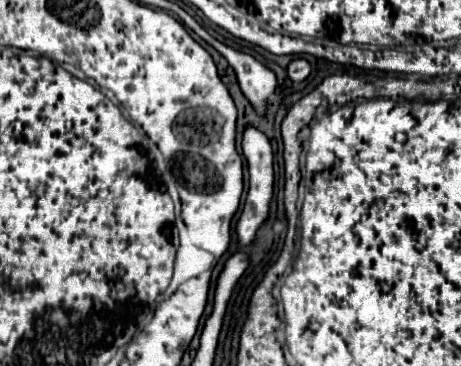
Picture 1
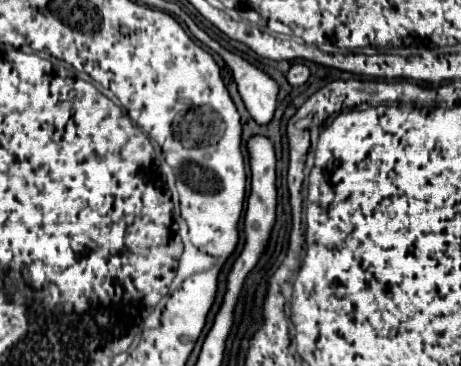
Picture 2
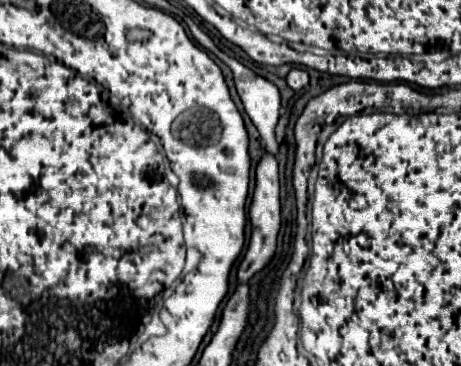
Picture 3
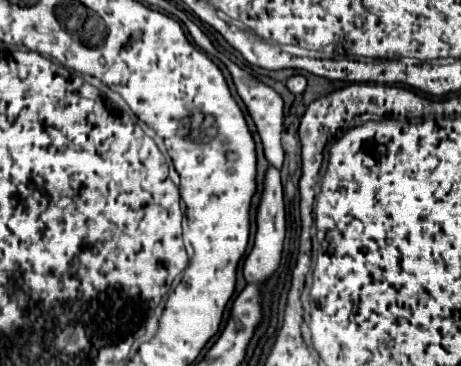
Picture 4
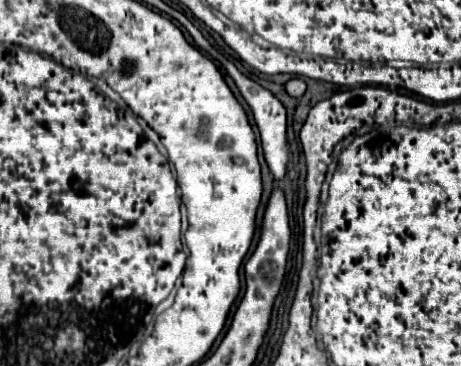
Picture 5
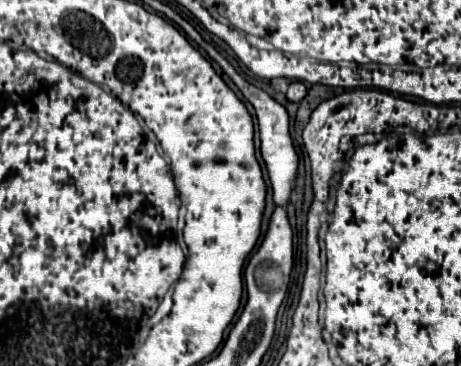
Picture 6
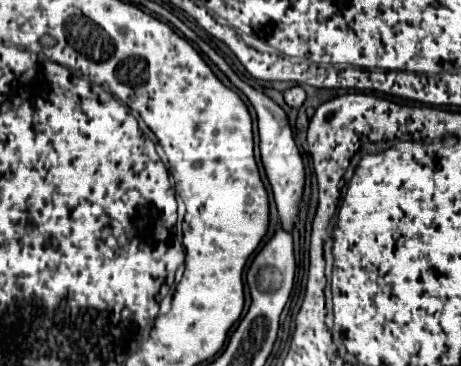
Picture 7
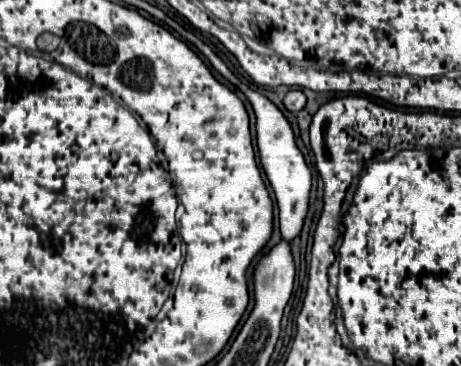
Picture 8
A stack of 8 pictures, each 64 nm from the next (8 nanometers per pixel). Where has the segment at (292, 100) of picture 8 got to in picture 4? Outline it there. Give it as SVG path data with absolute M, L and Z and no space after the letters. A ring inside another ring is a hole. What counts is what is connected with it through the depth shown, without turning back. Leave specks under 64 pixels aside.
M294 74L294 76L288 78L286 86L288 86L288 90L290 90L292 94L302 94L304 88L306 88L306 78L304 78L302 74Z

